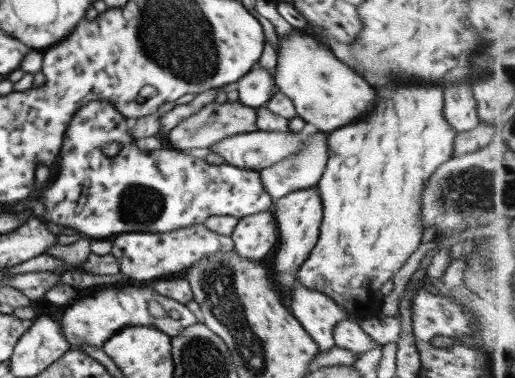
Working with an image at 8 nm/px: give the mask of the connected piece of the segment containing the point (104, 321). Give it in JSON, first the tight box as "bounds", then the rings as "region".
{"bounds":[57,283,201,350],"region":[[[131,283],[99,287],[89,298],[83,298],[72,305],[68,304],[57,322],[63,337],[71,344],[71,349],[78,350],[81,346],[101,348],[109,338],[121,331],[121,328],[131,326],[155,327],[171,338],[177,337],[184,329],[197,325],[201,319],[198,319],[185,304],[166,298],[155,290]]]}

